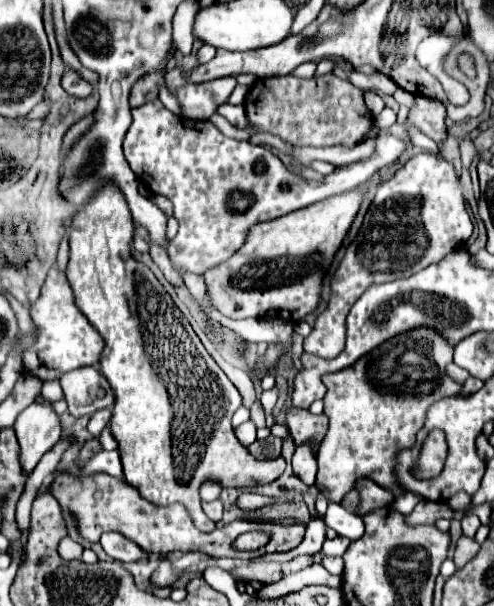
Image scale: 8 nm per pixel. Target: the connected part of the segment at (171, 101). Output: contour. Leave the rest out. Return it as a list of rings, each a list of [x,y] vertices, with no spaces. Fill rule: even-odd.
[[[161,88],[161,94],[159,94],[159,100],[173,112],[173,114],[177,114],[177,116],[181,116],[181,104],[179,104],[179,100],[167,90],[167,88]]]

